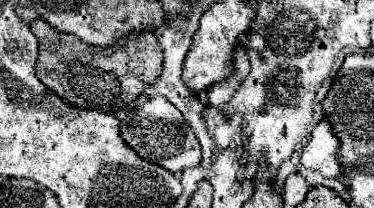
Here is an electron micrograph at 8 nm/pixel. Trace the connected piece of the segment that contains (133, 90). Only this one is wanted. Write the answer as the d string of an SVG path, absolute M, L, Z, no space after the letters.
M42 19L32 21L30 29L40 43L40 55L36 61L38 79L66 103L78 107L104 109L118 117L128 115L132 103L162 69L162 51L152 33L128 33L128 37L122 37L112 47L102 49L86 45L82 39L54 29Z

